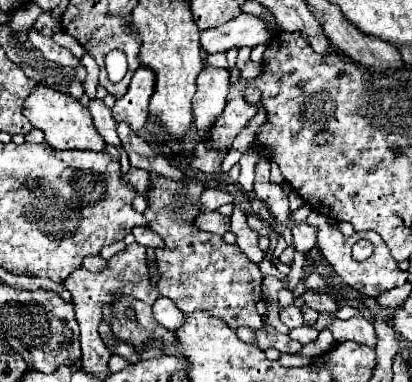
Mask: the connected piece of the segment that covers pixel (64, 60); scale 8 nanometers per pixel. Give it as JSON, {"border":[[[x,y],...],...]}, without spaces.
{"border":[[[34,28],[28,32],[28,38],[30,38],[30,42],[42,52],[42,56],[44,56],[46,60],[52,60],[52,62],[56,62],[56,64],[60,64],[60,66],[72,66],[72,68],[80,64],[66,48],[58,46],[52,38],[42,36],[42,34],[36,32]]]}

